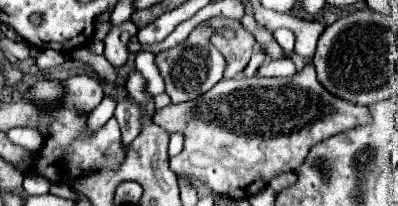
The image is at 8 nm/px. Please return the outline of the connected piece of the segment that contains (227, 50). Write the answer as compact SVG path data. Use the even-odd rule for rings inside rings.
M218 16L218 18L210 18L208 24L214 30L218 30L222 26L228 26L228 28L232 28L236 32L236 38L232 38L232 40L224 40L222 36L210 36L210 42L226 58L224 78L234 78L236 74L240 74L246 68L246 64L248 64L248 60L250 60L250 56L254 52L254 36L244 30L240 20L230 20L230 18Z

